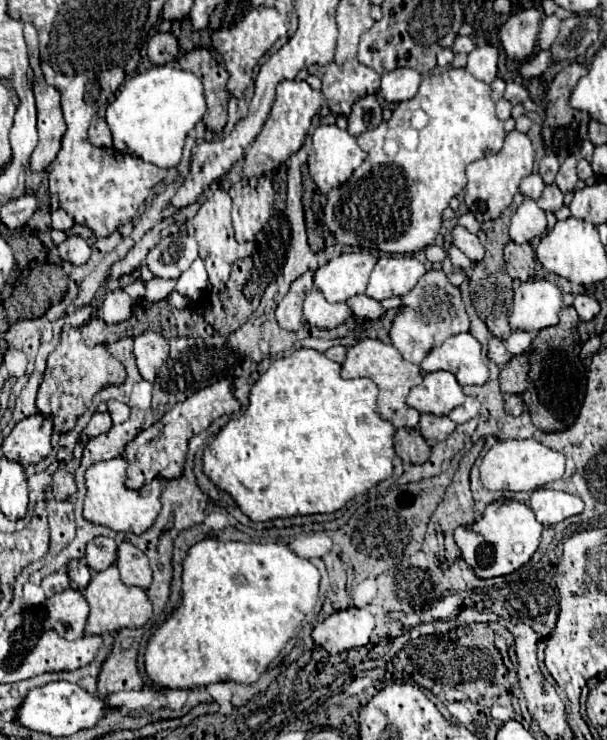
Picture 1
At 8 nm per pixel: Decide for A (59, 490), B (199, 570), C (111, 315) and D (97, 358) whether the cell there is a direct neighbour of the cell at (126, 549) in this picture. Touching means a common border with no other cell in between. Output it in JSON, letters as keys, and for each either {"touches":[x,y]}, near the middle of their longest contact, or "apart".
{"A":"apart","B":"apart","C":"apart","D":"apart"}

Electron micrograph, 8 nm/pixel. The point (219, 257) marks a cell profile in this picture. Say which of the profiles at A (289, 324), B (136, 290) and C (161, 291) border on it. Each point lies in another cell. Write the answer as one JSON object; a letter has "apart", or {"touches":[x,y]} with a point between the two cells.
{"A":"apart","B":"apart","C":"apart"}

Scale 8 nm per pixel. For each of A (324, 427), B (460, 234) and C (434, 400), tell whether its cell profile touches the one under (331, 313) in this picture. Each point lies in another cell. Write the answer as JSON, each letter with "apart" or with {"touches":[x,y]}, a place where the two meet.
{"A":"apart","B":"apart","C":"apart"}

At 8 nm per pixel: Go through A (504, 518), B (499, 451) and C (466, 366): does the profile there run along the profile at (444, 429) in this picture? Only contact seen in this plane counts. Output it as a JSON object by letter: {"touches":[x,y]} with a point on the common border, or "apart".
{"A":"apart","B":"apart","C":"apart"}

